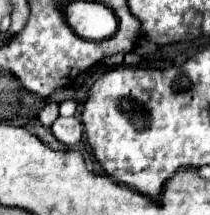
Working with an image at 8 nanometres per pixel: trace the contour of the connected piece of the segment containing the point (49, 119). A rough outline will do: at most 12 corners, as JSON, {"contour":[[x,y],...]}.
{"contour":[[57,102],[45,104],[37,114],[45,128],[55,122],[59,116]]}

